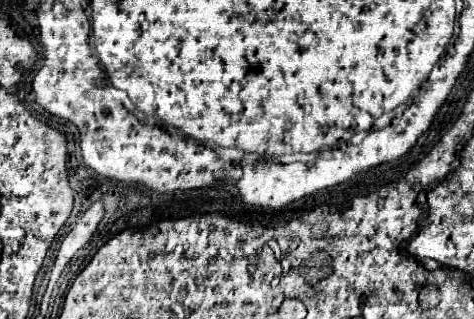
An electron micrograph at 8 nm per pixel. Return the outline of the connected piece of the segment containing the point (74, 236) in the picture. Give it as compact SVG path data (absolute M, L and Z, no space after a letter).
M95 202L95 204L89 206L89 210L83 214L83 218L65 234L45 292L54 289L65 266L69 264L69 260L71 260L71 258L77 254L77 250L83 248L83 246L91 240L91 236L95 234L97 224L101 222L101 218L103 218L103 204L101 204L101 202Z

